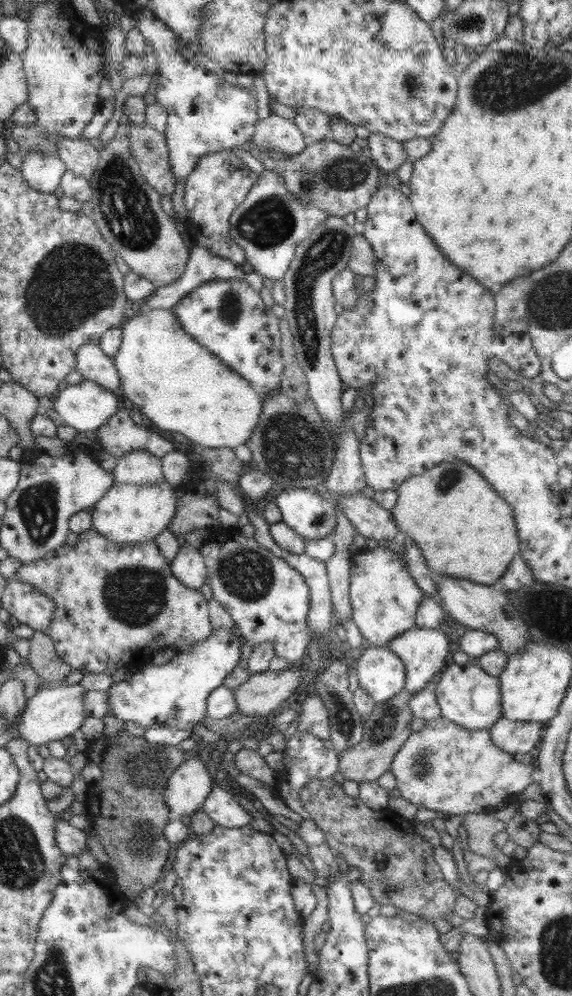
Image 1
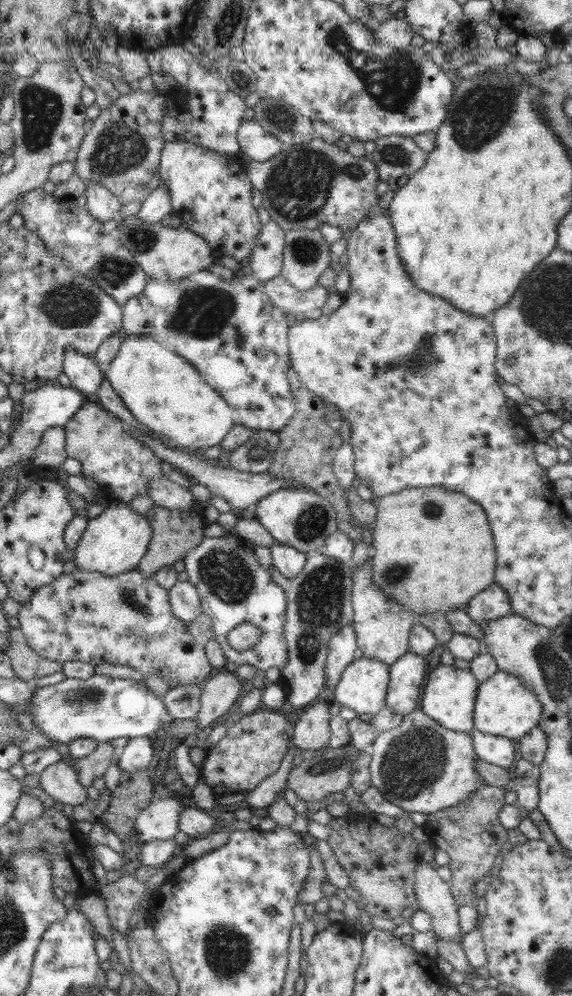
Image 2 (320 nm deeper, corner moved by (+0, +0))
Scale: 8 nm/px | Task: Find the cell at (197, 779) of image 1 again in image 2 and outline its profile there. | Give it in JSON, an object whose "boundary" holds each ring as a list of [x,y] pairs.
{"boundary":[[[168,797],[150,802],[136,817],[134,827],[142,843],[153,840],[170,840],[179,831],[182,810],[180,799]]]}

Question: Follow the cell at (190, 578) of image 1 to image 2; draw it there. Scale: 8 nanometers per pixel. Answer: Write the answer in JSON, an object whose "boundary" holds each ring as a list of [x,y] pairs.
{"boundary":[[[176,581],[176,584],[168,590],[170,607],[176,619],[188,626],[201,614],[200,596],[196,587],[190,581]]]}

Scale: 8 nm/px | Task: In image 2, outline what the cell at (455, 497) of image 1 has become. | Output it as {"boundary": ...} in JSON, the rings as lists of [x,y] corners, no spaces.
{"boundary":[[[431,486],[422,488],[405,488],[396,494],[389,494],[383,496],[375,501],[377,505],[377,515],[374,521],[372,530],[372,578],[376,586],[388,595],[389,598],[394,596],[394,599],[406,607],[410,613],[413,613],[415,617],[418,614],[426,613],[428,611],[440,612],[446,614],[454,609],[460,609],[479,594],[482,590],[485,590],[493,583],[497,554],[494,546],[493,534],[487,519],[487,514],[484,512],[482,506],[477,502],[474,502],[471,498],[468,498],[464,493],[452,492],[442,486]]]}

